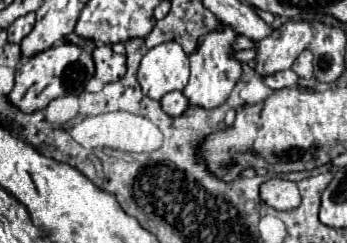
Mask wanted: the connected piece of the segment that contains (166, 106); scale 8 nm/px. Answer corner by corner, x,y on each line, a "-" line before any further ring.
172,91
172,93
166,93
162,99
160,99
160,105
162,105
162,111
170,117
180,117
186,109
188,109
188,101
186,97
180,93
180,91

